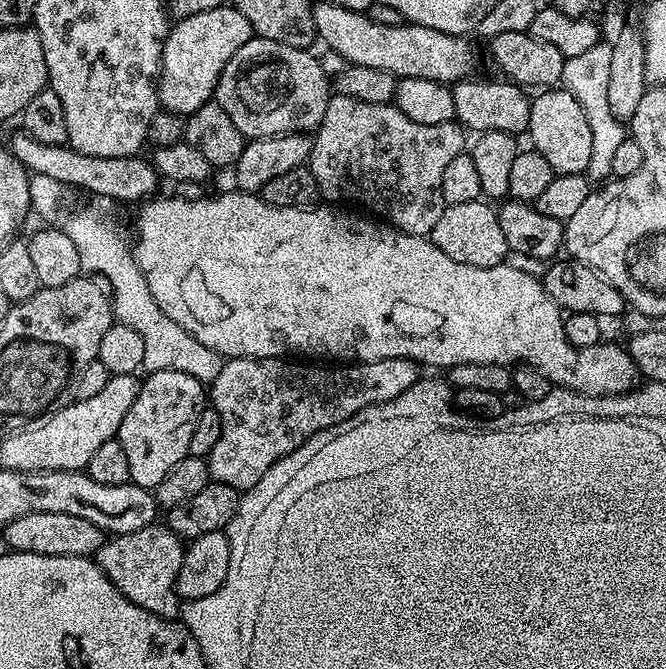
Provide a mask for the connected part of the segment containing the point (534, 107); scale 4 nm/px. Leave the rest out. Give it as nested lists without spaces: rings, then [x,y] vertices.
[[[553,86],[531,97],[530,126],[527,139],[532,139],[531,147],[546,162],[550,162],[553,173],[557,176],[587,173],[590,166],[590,125],[586,122],[586,113],[578,106],[569,92],[563,87]]]

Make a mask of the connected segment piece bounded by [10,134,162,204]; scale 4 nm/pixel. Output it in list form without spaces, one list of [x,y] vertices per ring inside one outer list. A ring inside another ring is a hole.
[[[17,134],[13,138],[10,151],[18,162],[24,164],[29,173],[37,172],[56,184],[66,184],[76,190],[85,188],[96,196],[105,196],[108,200],[121,200],[124,204],[130,204],[134,200],[144,202],[155,197],[156,187],[162,184],[162,177],[152,165],[151,159],[144,157],[143,160],[143,155],[140,154],[122,158],[94,158],[75,152],[67,146],[42,146],[40,142],[34,142],[34,138],[23,134]]]

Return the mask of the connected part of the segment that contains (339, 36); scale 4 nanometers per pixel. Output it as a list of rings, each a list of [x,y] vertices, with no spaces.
[[[331,2],[317,3],[312,14],[317,37],[325,40],[348,64],[382,70],[397,78],[430,78],[449,86],[458,80],[467,80],[475,73],[472,71],[476,68],[476,48],[467,35],[455,36],[407,22],[379,24],[366,14],[342,10],[342,6],[334,6]]]

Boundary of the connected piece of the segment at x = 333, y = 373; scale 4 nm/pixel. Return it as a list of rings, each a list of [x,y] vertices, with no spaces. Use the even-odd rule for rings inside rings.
[[[237,356],[235,358],[225,359],[222,370],[218,370],[218,378],[214,378],[210,382],[210,404],[216,409],[218,418],[222,418],[222,438],[218,438],[218,442],[214,445],[214,450],[208,455],[208,475],[215,483],[225,484],[237,490],[247,490],[253,488],[258,482],[258,478],[262,478],[262,474],[266,474],[266,470],[270,470],[270,466],[274,466],[274,462],[278,462],[284,456],[290,453],[298,446],[302,446],[315,432],[321,432],[324,428],[334,426],[343,420],[351,420],[357,412],[363,408],[370,407],[371,404],[382,403],[384,400],[393,399],[401,394],[402,391],[412,386],[418,379],[418,365],[415,360],[399,360],[398,358],[390,358],[389,360],[366,360],[363,362],[344,362],[340,368],[315,368],[315,363],[304,362],[308,364],[295,364],[292,358],[262,358],[255,360],[252,356]]]

